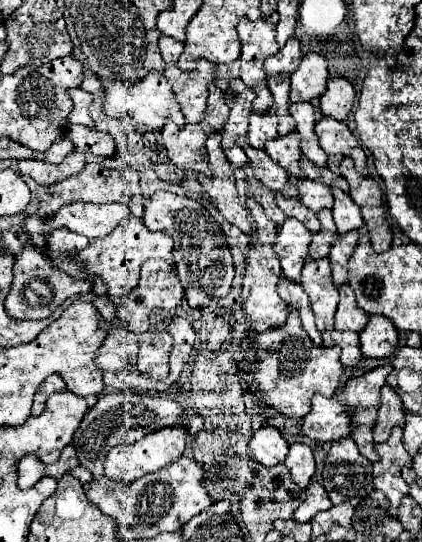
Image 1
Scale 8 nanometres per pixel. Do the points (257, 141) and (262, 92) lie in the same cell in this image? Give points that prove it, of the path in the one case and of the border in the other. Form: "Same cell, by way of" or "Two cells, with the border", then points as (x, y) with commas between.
Two cells, with the border (253, 111), (262, 113), (266, 112), (266, 110), (275, 109)

